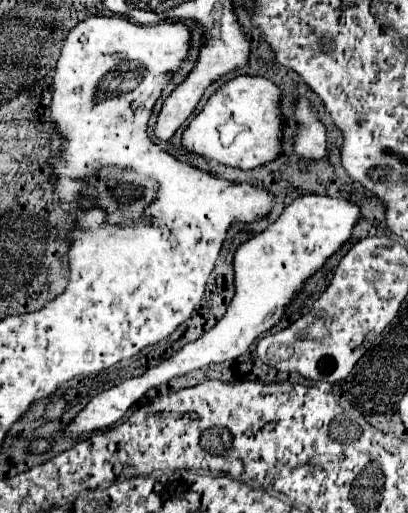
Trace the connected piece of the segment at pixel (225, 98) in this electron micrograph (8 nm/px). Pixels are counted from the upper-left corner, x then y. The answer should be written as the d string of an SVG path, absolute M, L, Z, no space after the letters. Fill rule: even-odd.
M237 76L227 84L223 84L209 98L203 112L191 120L191 124L183 132L183 146L195 154L213 158L225 166L235 166L241 170L265 166L281 154L285 116L281 114L279 104L281 104L281 90L271 80L261 76ZM231 117L236 120L236 123L248 128L235 138L231 146L223 146L219 142L217 128Z

